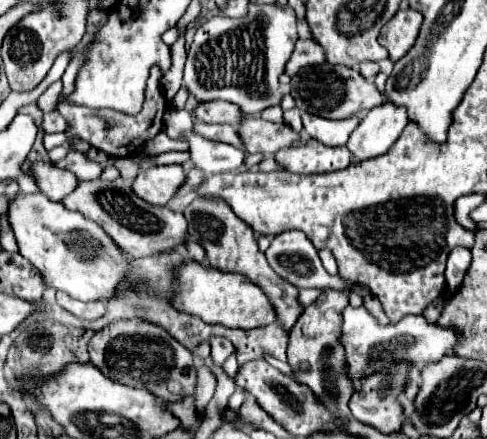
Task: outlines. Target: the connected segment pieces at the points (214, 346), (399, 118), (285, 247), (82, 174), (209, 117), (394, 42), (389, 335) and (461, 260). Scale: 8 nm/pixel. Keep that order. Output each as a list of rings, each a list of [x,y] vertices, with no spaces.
[[[211,338],[209,342],[211,342],[211,358],[217,366],[223,366],[223,362],[235,352],[233,344],[225,338]]]
[[[391,102],[369,110],[347,142],[349,152],[353,152],[353,162],[357,164],[385,154],[395,144],[407,122],[405,110]]]
[[[301,230],[275,234],[265,256],[269,266],[279,276],[285,276],[285,280],[309,280],[313,288],[353,288],[353,284],[341,280],[339,276],[327,274],[315,246],[309,238],[305,238],[305,234],[301,234]]]
[[[69,150],[67,156],[63,160],[59,160],[59,162],[53,162],[53,166],[71,170],[81,180],[95,180],[95,178],[99,178],[99,174],[103,170],[101,164],[97,164],[93,160],[87,160],[85,154],[77,152],[77,150]]]
[[[213,100],[213,102],[201,102],[195,108],[195,114],[199,120],[203,122],[215,122],[215,124],[233,124],[239,126],[243,120],[243,112],[239,106],[231,104],[231,102],[221,102],[221,100]]]
[[[399,10],[381,30],[379,34],[379,42],[381,46],[387,48],[389,52],[389,58],[393,62],[397,62],[399,58],[403,58],[413,42],[417,40],[417,34],[419,34],[419,28],[421,28],[421,14],[417,10]]]
[[[347,306],[343,310],[343,328],[341,328],[341,344],[345,346],[345,366],[353,384],[359,382],[377,370],[393,362],[407,360],[415,366],[423,366],[427,362],[437,362],[447,354],[453,354],[453,348],[459,344],[461,334],[451,326],[439,326],[437,322],[429,322],[425,316],[407,314],[397,324],[381,326],[375,316],[371,316],[364,306]]]
[[[453,248],[449,258],[447,258],[447,270],[445,270],[445,276],[447,276],[447,288],[451,294],[455,294],[467,274],[467,266],[471,264],[471,252],[469,248]]]

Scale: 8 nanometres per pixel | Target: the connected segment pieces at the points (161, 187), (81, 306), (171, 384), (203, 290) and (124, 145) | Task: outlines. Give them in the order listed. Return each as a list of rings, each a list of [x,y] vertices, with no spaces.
[[[179,164],[153,166],[147,170],[139,170],[137,178],[133,180],[133,192],[153,206],[165,206],[183,182],[185,172]]]
[[[57,292],[57,304],[81,320],[97,320],[97,318],[103,318],[107,312],[105,304],[85,304],[85,302],[73,300],[65,292]]]
[[[139,318],[121,320],[97,332],[89,342],[89,354],[105,376],[133,388],[145,388],[161,400],[175,402],[195,392],[197,368],[193,354],[163,328]]]
[[[187,262],[177,272],[177,280],[177,296],[173,298],[175,308],[201,316],[203,322],[223,324],[229,328],[257,328],[277,322],[277,312],[273,310],[269,298],[263,294],[263,290],[259,290],[253,282],[249,282],[249,278],[241,274],[221,272],[215,268],[205,268],[197,262]]]
[[[153,66],[151,76],[147,80],[143,110],[135,116],[127,116],[121,112],[113,112],[113,110],[91,110],[91,108],[61,102],[57,106],[57,110],[69,124],[69,128],[65,130],[67,138],[79,138],[79,140],[91,144],[93,148],[107,152],[111,158],[127,158],[127,156],[137,154],[145,146],[145,142],[151,140],[153,136],[157,136],[163,128],[163,114],[167,110],[167,100],[163,96],[163,88],[161,88],[161,76],[163,74],[161,74],[159,66]]]

